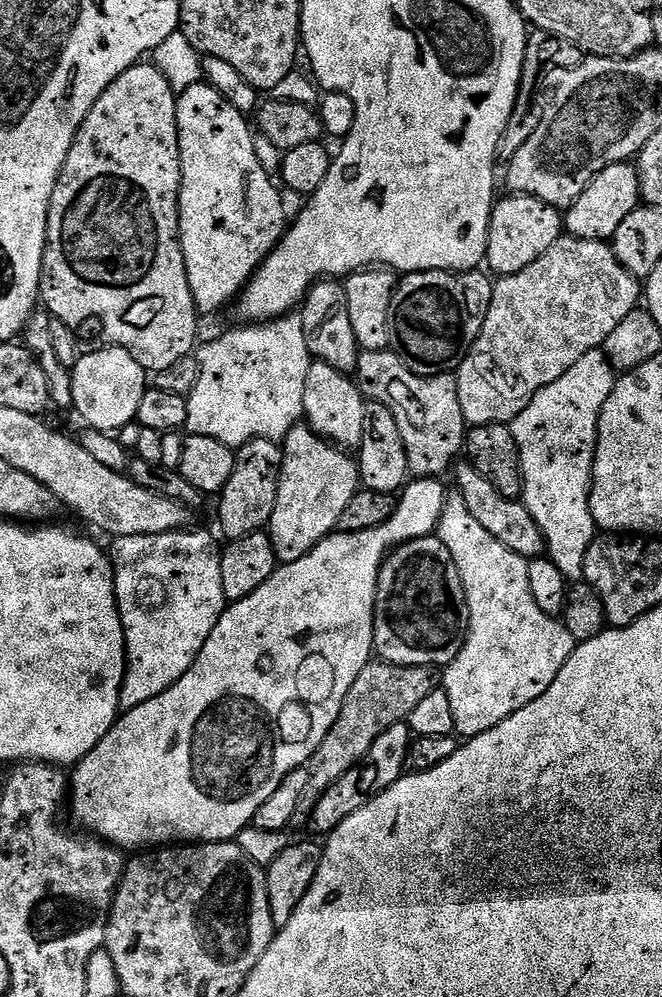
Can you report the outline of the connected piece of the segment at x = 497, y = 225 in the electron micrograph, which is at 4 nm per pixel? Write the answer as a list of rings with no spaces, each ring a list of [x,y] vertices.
[[[508,194],[505,197],[505,200],[495,201],[488,227],[486,264],[497,277],[518,274],[518,270],[526,270],[530,262],[538,262],[538,258],[542,258],[542,254],[546,254],[564,232],[561,209],[542,202],[536,196]]]

